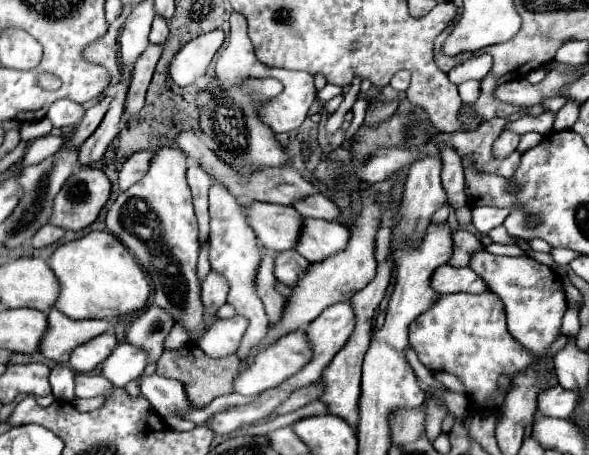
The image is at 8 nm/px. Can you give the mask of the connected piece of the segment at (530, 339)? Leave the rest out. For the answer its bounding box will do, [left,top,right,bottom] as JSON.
[469,249,567,391]

